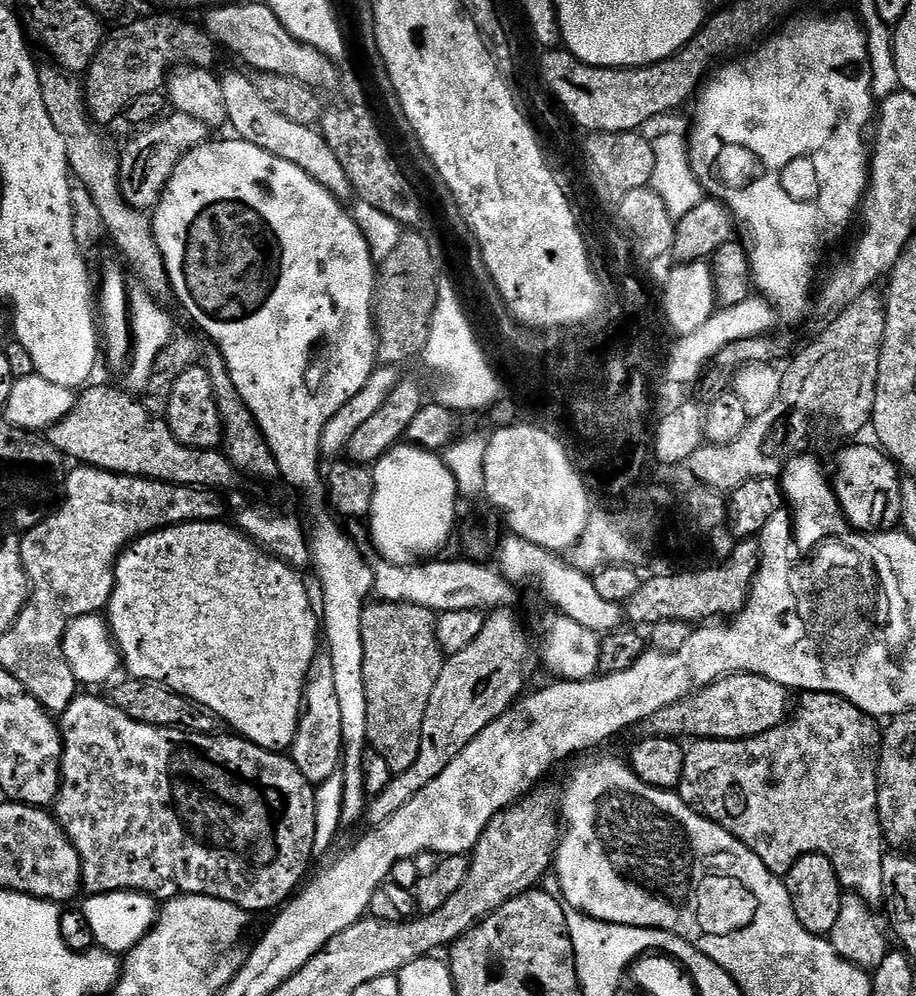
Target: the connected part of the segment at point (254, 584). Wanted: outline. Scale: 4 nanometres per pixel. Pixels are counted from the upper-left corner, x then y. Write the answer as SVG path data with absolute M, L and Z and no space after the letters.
M189 522L176 524L173 528L161 528L149 536L142 536L128 545L116 558L116 585L112 597L108 599L106 619L113 640L116 641L116 651L120 654L122 668L131 679L149 680L155 684L165 684L170 690L214 710L225 725L228 724L233 733L239 734L245 740L254 742L263 748L273 750L291 749L294 734L298 730L300 710L304 707L304 682L308 672L318 659L316 647L322 644L322 620L312 609L308 601L308 588L299 576L297 569L284 563L253 544L243 532L235 527L227 528L221 522Z

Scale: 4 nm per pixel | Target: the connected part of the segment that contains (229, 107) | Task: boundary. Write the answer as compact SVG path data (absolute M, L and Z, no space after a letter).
M228 72L225 76L219 77L222 88L222 102L226 102L227 123L232 124L232 128L237 137L270 154L274 158L282 158L286 162L294 162L298 170L306 170L314 182L318 182L330 194L341 202L348 202L353 199L354 193L350 178L346 178L346 170L342 170L342 162L334 155L334 150L324 141L324 137L311 124L293 122L291 118L286 118L270 106L258 95L258 90L254 90L251 79L240 72Z

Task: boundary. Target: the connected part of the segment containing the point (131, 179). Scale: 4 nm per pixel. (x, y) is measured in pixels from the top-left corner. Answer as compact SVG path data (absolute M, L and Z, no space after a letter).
M173 111L171 115L157 118L141 127L137 131L140 133L120 152L120 193L139 212L155 209L160 203L160 197L164 195L168 179L172 177L174 166L178 166L186 153L205 143L210 136L207 124L178 111Z

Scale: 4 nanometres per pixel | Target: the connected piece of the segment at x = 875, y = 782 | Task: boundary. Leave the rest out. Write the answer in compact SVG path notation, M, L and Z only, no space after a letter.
M806 692L799 697L800 705L795 705L790 718L779 724L774 730L766 730L762 734L750 737L749 740L705 740L697 739L687 745L684 754L684 770L680 779L678 794L687 802L694 811L701 816L711 817L712 808L716 808L714 819L721 824L726 831L734 838L738 838L776 876L783 876L802 858L811 852L820 852L834 866L838 874L841 885L849 893L863 898L863 900L873 906L883 905L884 887L882 886L882 870L884 869L884 857L886 855L886 841L884 831L880 829L880 815L878 814L878 790L880 789L880 777L878 775L878 765L880 763L880 742L882 739L881 729L876 729L877 721L873 717L867 716L864 712L859 712L849 700L841 696L835 696L829 692Z

